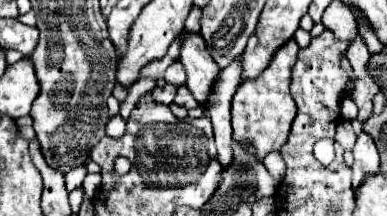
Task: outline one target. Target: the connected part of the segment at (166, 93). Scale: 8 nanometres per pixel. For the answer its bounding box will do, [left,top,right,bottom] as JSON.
[150,84,176,104]

